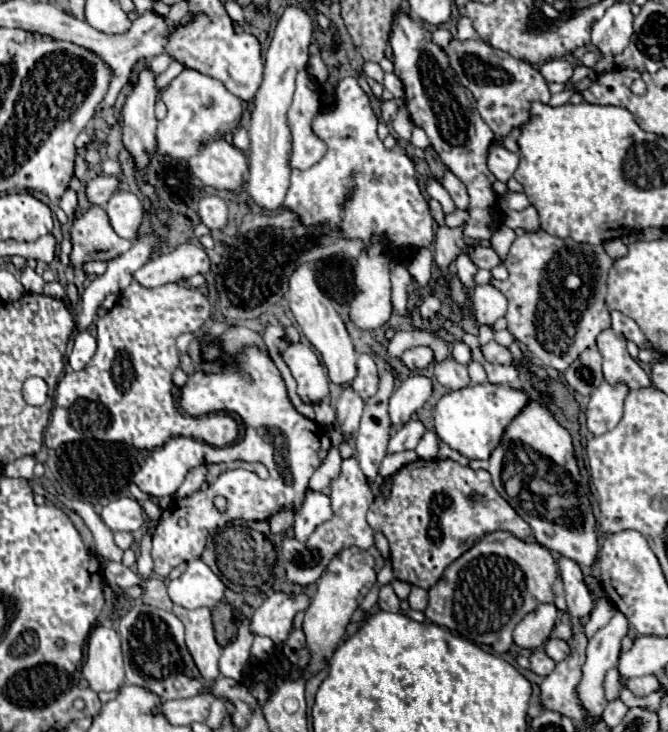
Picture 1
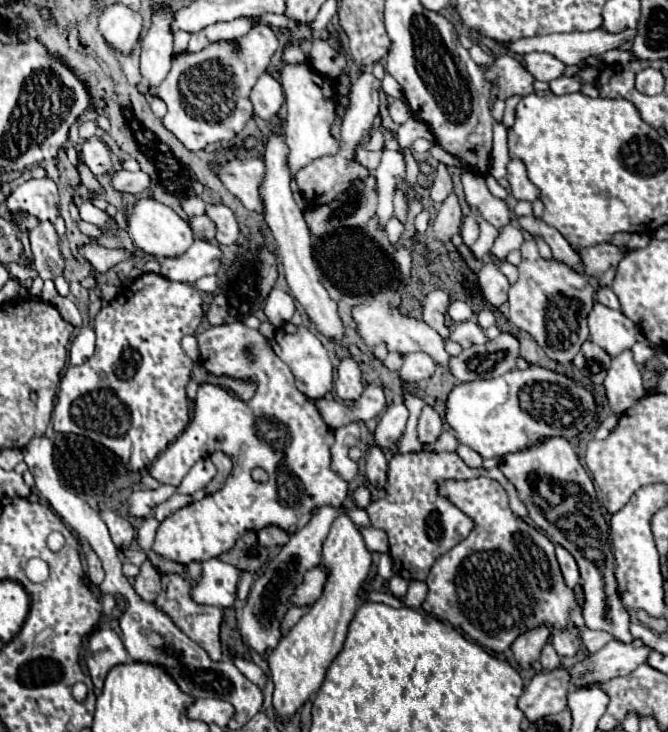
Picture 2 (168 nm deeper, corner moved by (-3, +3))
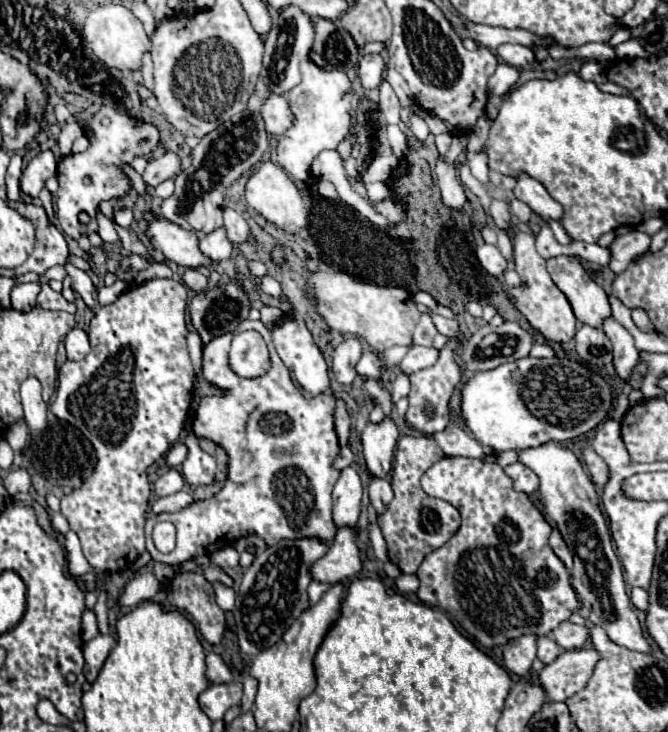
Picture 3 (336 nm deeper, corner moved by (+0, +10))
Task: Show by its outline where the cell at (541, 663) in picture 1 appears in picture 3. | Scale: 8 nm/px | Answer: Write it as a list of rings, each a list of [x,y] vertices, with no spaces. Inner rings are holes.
[[[540,636],[538,638],[538,658],[544,662],[544,664],[550,664],[554,662],[554,658],[562,654],[562,648],[554,642],[552,636]]]

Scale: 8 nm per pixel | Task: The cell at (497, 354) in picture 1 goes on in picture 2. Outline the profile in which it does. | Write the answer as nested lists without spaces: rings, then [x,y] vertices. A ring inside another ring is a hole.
[[[463,321],[459,323],[453,333],[451,333],[451,341],[461,343],[463,347],[471,347],[471,345],[485,345],[489,339],[485,335],[485,331],[473,323],[473,321]]]

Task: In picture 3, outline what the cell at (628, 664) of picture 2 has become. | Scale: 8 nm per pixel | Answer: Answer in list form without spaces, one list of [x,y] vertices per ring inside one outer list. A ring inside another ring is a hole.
[[[594,648],[566,650],[552,664],[542,668],[542,672],[536,676],[536,682],[542,686],[548,700],[566,702],[566,698],[574,696],[586,686],[596,662],[598,652]]]

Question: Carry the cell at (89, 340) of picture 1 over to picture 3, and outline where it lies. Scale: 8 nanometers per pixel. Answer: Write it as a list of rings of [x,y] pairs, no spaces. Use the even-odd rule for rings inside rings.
[[[82,328],[70,330],[66,334],[66,338],[64,338],[64,346],[66,346],[68,360],[82,360],[90,352],[88,336],[86,336],[86,332]]]

